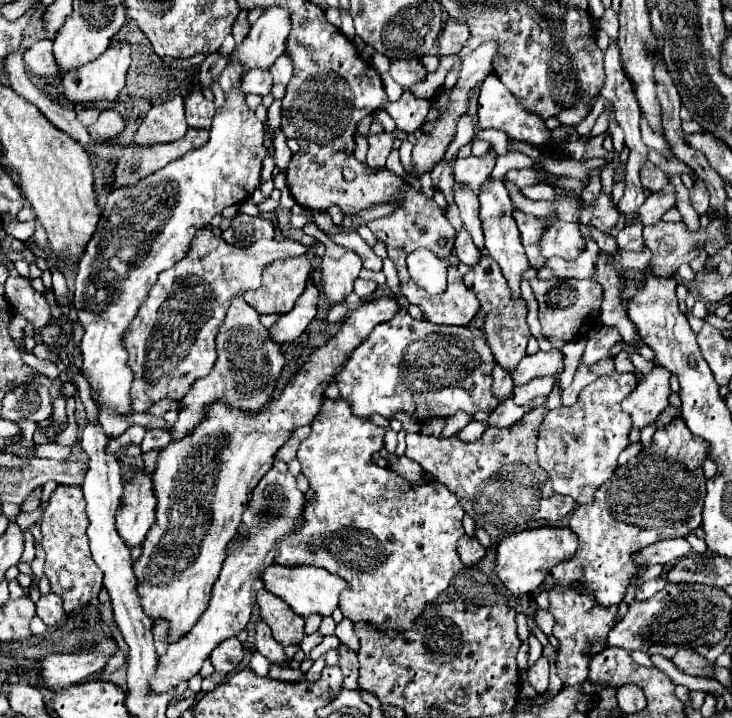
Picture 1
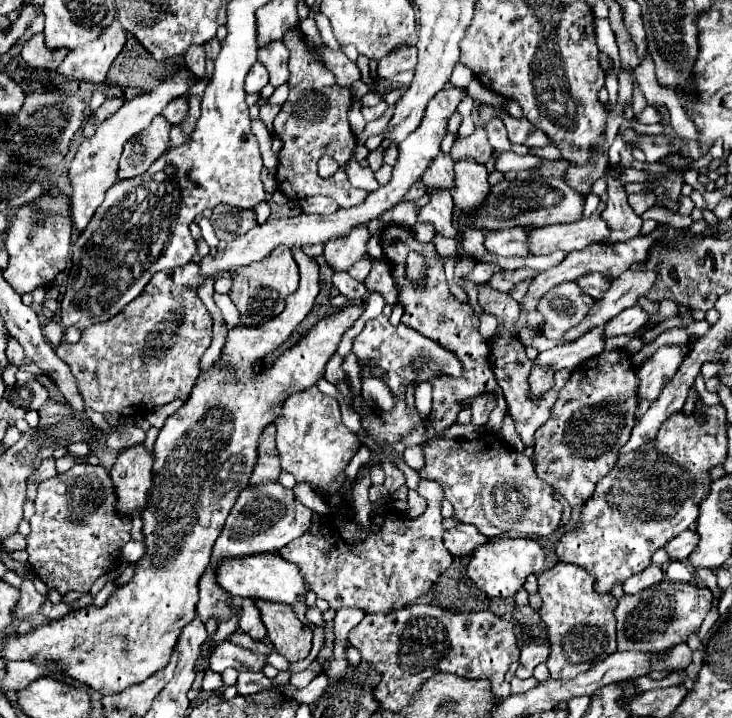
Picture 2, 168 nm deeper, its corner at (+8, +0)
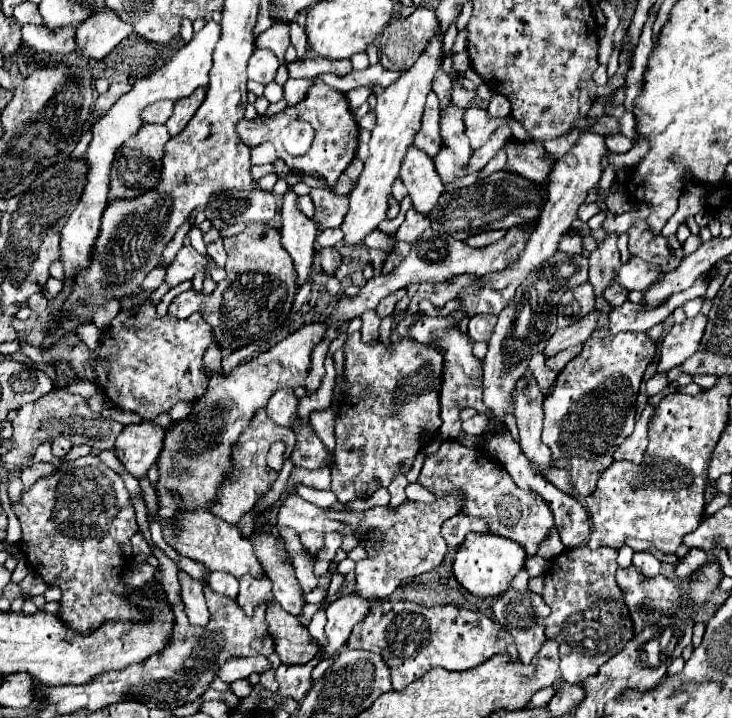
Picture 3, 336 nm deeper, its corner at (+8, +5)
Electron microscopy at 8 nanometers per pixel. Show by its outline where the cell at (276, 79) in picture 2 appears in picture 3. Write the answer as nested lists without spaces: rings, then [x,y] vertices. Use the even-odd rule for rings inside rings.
[[[272,25],[268,31],[260,33],[256,39],[256,47],[260,49],[270,49],[278,57],[278,61],[284,65],[284,53],[290,45],[290,35],[288,35],[288,25]]]

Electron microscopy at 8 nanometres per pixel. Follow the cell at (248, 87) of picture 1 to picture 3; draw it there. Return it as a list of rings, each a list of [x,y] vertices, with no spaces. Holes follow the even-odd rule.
[[[256,49],[254,55],[248,61],[248,79],[258,83],[270,83],[274,79],[274,73],[278,69],[278,59],[268,49]]]

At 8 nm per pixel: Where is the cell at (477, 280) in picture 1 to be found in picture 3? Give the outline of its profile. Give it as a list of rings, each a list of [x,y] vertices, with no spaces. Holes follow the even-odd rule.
[[[526,369],[524,377],[520,377],[520,383],[516,383],[516,389],[512,391],[512,407],[518,423],[520,447],[530,461],[538,463],[540,473],[544,473],[544,467],[552,465],[552,453],[540,439],[544,423],[542,401],[544,395],[532,371]]]

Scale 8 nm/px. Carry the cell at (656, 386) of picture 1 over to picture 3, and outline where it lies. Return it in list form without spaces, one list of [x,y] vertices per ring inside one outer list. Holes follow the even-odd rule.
[[[698,315],[696,319],[686,319],[682,325],[674,325],[662,337],[656,373],[666,373],[670,371],[670,367],[682,365],[692,353],[696,353],[704,327],[706,327],[704,315]]]

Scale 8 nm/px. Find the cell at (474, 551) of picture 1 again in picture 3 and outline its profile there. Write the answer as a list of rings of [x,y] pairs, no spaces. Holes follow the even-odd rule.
[[[458,513],[456,517],[450,517],[442,525],[442,537],[446,539],[448,547],[460,547],[464,543],[464,537],[472,531],[474,533],[488,533],[488,527],[482,519],[466,517],[462,513]]]

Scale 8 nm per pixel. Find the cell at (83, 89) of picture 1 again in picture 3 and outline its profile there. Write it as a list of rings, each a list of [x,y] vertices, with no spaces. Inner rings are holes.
[[[98,11],[78,27],[74,53],[92,61],[100,61],[130,33],[132,27],[126,25],[114,11]]]

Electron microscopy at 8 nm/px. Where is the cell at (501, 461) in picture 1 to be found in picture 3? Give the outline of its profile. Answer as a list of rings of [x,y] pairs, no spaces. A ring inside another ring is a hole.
[[[444,441],[436,453],[428,455],[418,481],[436,497],[460,493],[464,515],[480,517],[488,523],[490,533],[518,541],[524,545],[528,557],[536,555],[540,541],[554,525],[552,511],[542,497],[536,497],[536,493],[524,493],[524,489],[512,483],[512,477],[508,477],[498,461],[492,461],[480,449],[464,447],[460,441]]]

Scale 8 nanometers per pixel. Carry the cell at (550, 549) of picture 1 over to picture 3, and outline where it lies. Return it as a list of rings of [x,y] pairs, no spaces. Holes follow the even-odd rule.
[[[468,533],[466,541],[460,545],[456,557],[454,557],[454,575],[460,581],[460,585],[478,597],[498,597],[510,587],[510,581],[524,569],[528,555],[516,541],[508,541],[502,537],[496,537],[492,533],[480,535],[480,533]]]

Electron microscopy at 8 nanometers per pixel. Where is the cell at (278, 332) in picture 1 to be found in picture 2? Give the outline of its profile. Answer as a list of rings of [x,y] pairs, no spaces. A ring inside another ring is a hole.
[[[292,248],[292,254],[294,254],[296,264],[300,266],[300,286],[298,286],[298,290],[296,290],[294,294],[290,294],[290,296],[286,298],[286,308],[284,308],[284,312],[282,312],[280,316],[268,320],[268,322],[262,324],[262,326],[236,326],[230,329],[226,344],[224,345],[224,348],[222,348],[222,354],[220,354],[220,360],[218,360],[212,368],[208,368],[206,372],[200,372],[200,376],[198,376],[198,380],[196,380],[196,384],[194,384],[194,388],[192,388],[192,394],[190,394],[188,402],[184,402],[182,408],[178,408],[178,410],[166,420],[166,424],[162,426],[162,430],[160,430],[160,434],[158,434],[158,438],[156,438],[156,444],[154,444],[156,460],[154,460],[154,472],[152,472],[152,474],[154,474],[154,484],[152,484],[150,494],[148,494],[150,500],[146,502],[146,508],[144,508],[144,512],[142,512],[142,520],[144,520],[144,544],[146,544],[148,552],[146,552],[146,556],[138,562],[136,574],[132,576],[132,580],[130,580],[128,584],[124,584],[124,586],[118,586],[118,588],[112,592],[112,596],[106,600],[106,604],[100,606],[100,608],[88,606],[88,608],[82,608],[82,610],[74,610],[74,612],[66,614],[66,616],[60,618],[60,620],[52,620],[52,622],[48,622],[48,624],[38,626],[36,630],[30,630],[30,632],[26,632],[26,634],[12,634],[12,636],[4,638],[4,640],[2,640],[2,646],[4,646],[4,648],[2,648],[2,658],[4,658],[4,660],[8,660],[8,662],[10,662],[10,660],[52,660],[52,662],[56,662],[56,664],[60,666],[60,672],[62,672],[62,674],[66,674],[66,676],[70,676],[70,678],[74,678],[74,680],[78,680],[78,682],[90,686],[90,688],[96,690],[96,692],[102,692],[102,694],[118,694],[120,690],[126,690],[128,686],[132,686],[132,684],[136,684],[136,682],[144,682],[148,676],[152,676],[154,672],[158,672],[160,668],[164,668],[164,666],[168,664],[168,660],[170,660],[170,656],[172,656],[172,650],[174,650],[174,644],[176,644],[176,638],[180,636],[182,628],[184,628],[188,622],[192,622],[192,616],[196,616],[196,598],[198,598],[196,586],[198,586],[198,580],[200,580],[200,576],[204,574],[204,570],[206,570],[206,566],[208,566],[208,562],[210,562],[210,556],[212,556],[212,542],[216,542],[216,538],[218,538],[218,534],[220,534],[220,530],[222,530],[222,526],[224,526],[224,522],[226,522],[228,510],[234,506],[238,494],[248,486],[248,478],[252,476],[252,470],[254,470],[254,464],[256,464],[256,446],[258,446],[260,432],[264,430],[266,424],[274,422],[274,420],[280,416],[284,398],[288,398],[288,396],[294,394],[294,392],[300,392],[300,390],[306,390],[306,388],[314,386],[314,384],[324,376],[324,366],[326,366],[326,362],[330,360],[330,356],[336,352],[342,334],[344,334],[344,332],[360,318],[360,314],[364,312],[360,306],[348,306],[348,308],[342,308],[340,312],[336,312],[336,314],[332,314],[332,316],[322,318],[312,330],[308,330],[308,332],[300,338],[300,342],[298,342],[296,346],[292,346],[292,348],[288,348],[284,354],[280,354],[278,360],[276,360],[270,368],[266,368],[264,372],[254,374],[254,370],[248,368],[248,366],[254,366],[256,360],[262,359],[264,354],[270,354],[270,352],[276,350],[284,340],[288,340],[290,334],[292,334],[292,330],[294,330],[294,328],[304,320],[304,316],[310,312],[310,308],[312,308],[312,304],[314,304],[314,298],[318,296],[318,264],[316,264],[316,260],[310,258],[310,256],[306,256],[300,248]]]

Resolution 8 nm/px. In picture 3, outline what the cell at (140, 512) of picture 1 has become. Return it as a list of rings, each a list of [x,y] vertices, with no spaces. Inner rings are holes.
[[[142,421],[138,425],[128,425],[124,433],[118,435],[114,453],[124,465],[124,469],[134,479],[144,479],[148,469],[156,463],[158,453],[162,449],[164,429],[152,425],[150,421]]]

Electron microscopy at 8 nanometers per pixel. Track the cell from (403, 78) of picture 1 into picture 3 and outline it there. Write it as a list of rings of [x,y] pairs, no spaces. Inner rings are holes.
[[[418,7],[410,17],[393,21],[383,31],[380,65],[392,71],[406,71],[422,53],[422,45],[428,37],[436,31],[434,11],[426,7]]]

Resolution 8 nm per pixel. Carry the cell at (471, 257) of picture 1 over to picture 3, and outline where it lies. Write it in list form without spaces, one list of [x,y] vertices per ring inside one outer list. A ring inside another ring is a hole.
[[[416,147],[408,149],[400,167],[400,177],[408,187],[414,209],[422,215],[428,215],[436,207],[440,195],[446,191],[434,169],[434,161]]]

